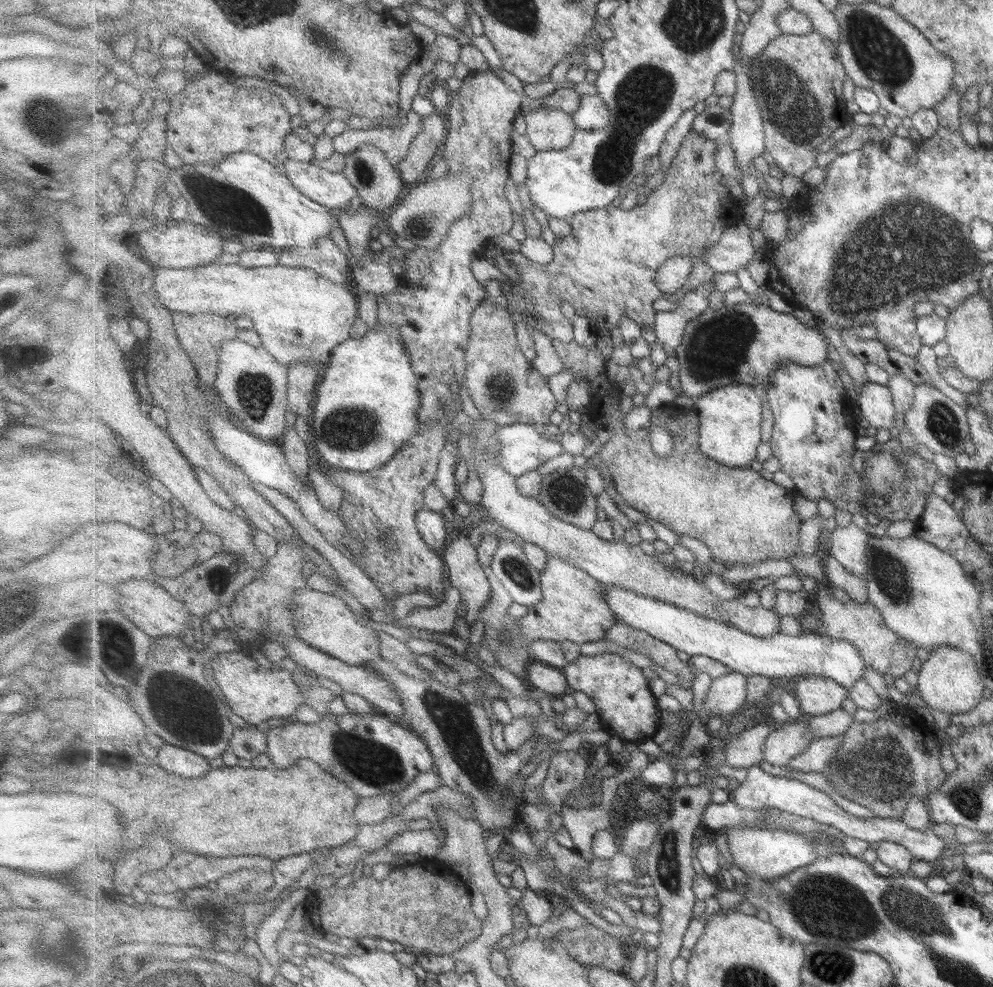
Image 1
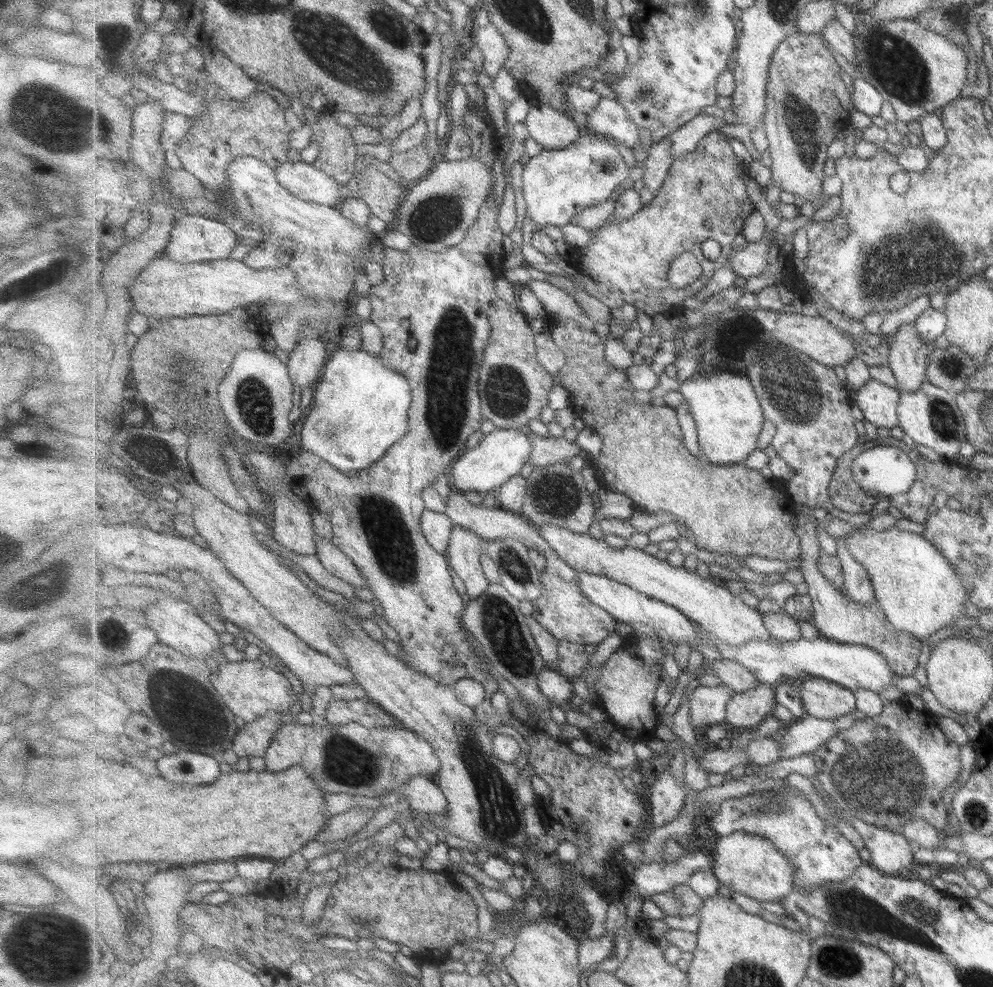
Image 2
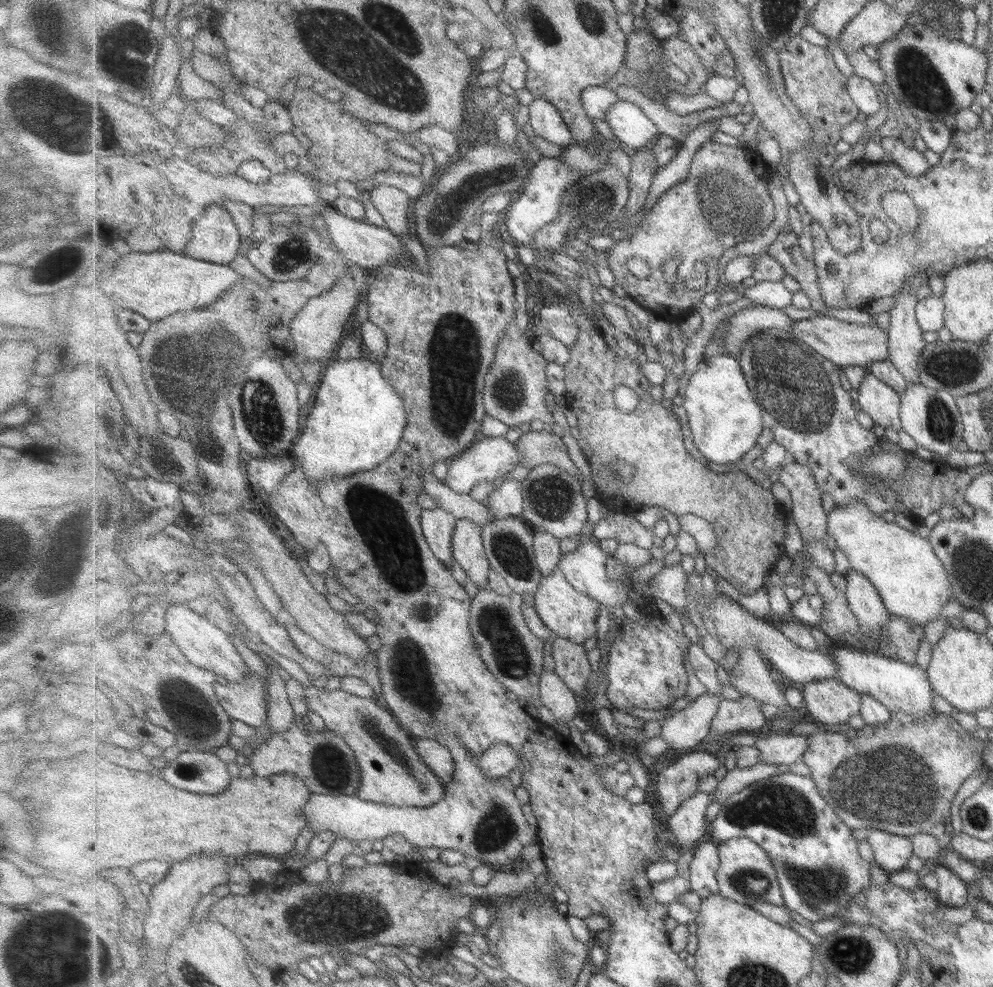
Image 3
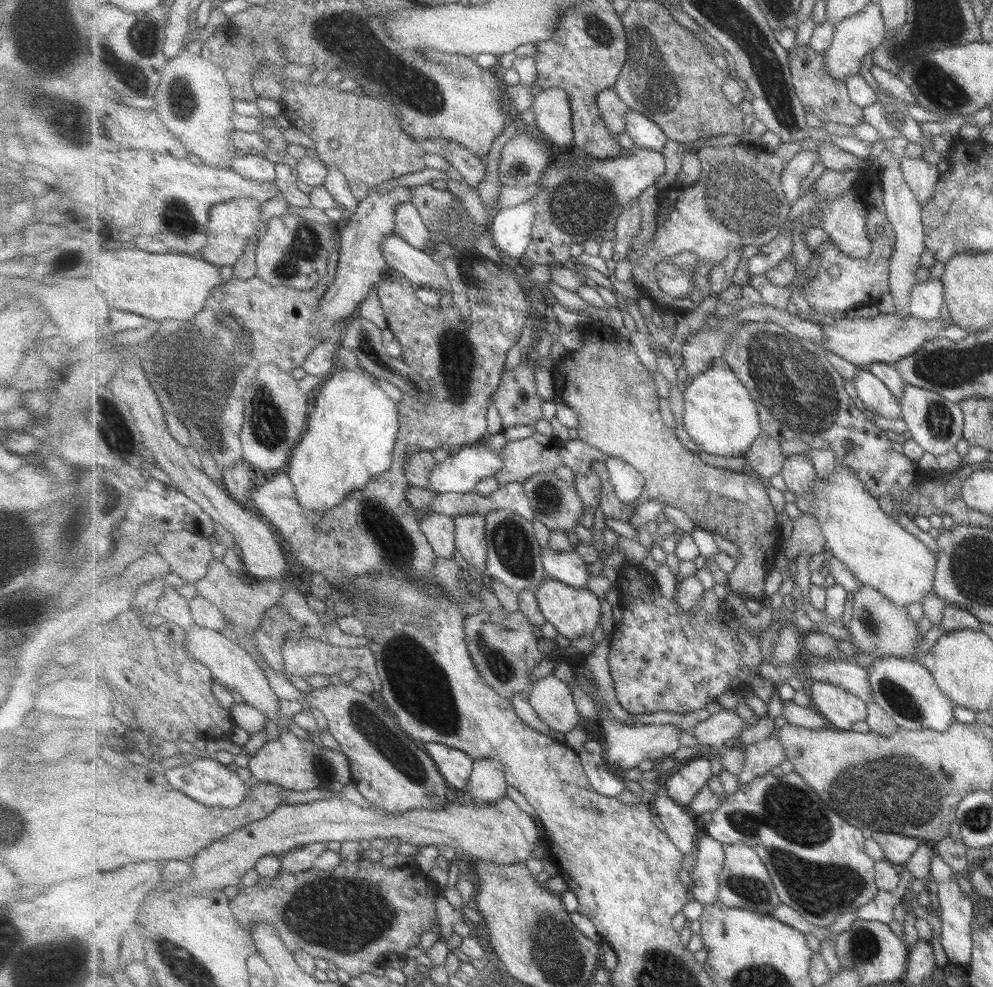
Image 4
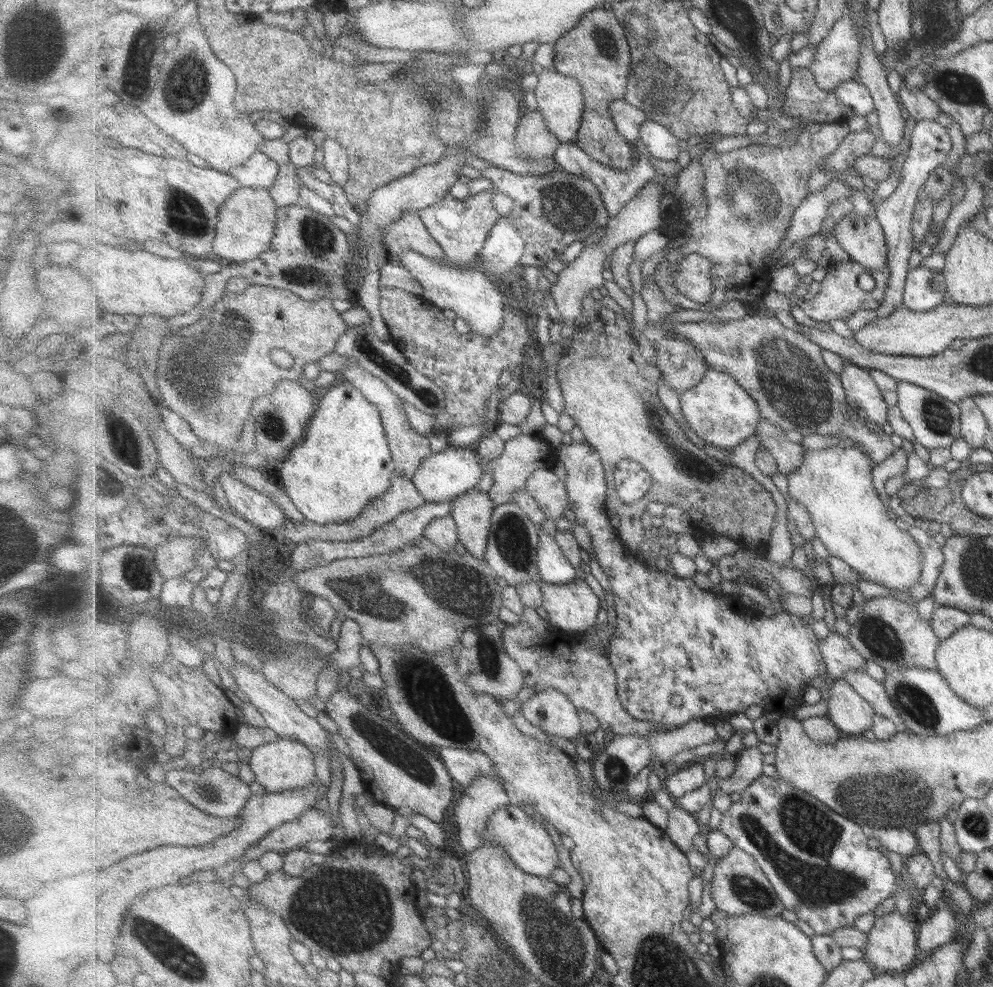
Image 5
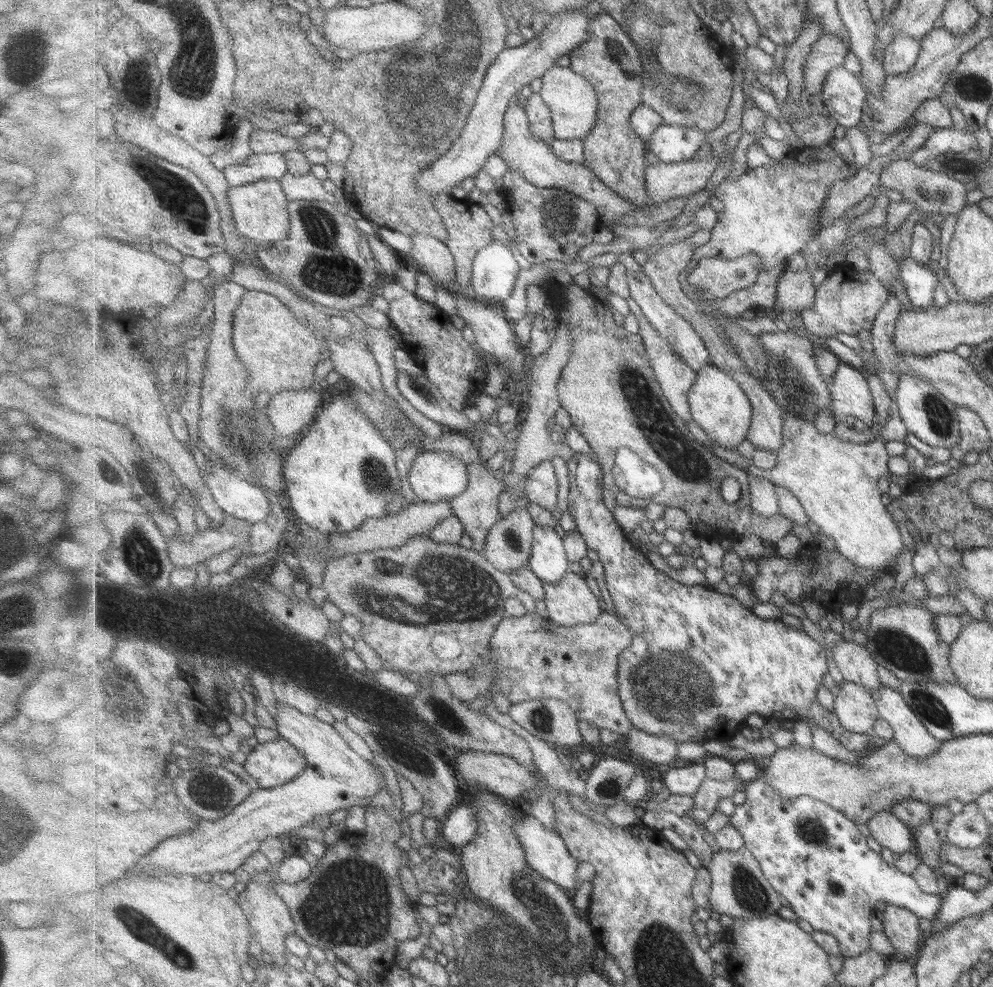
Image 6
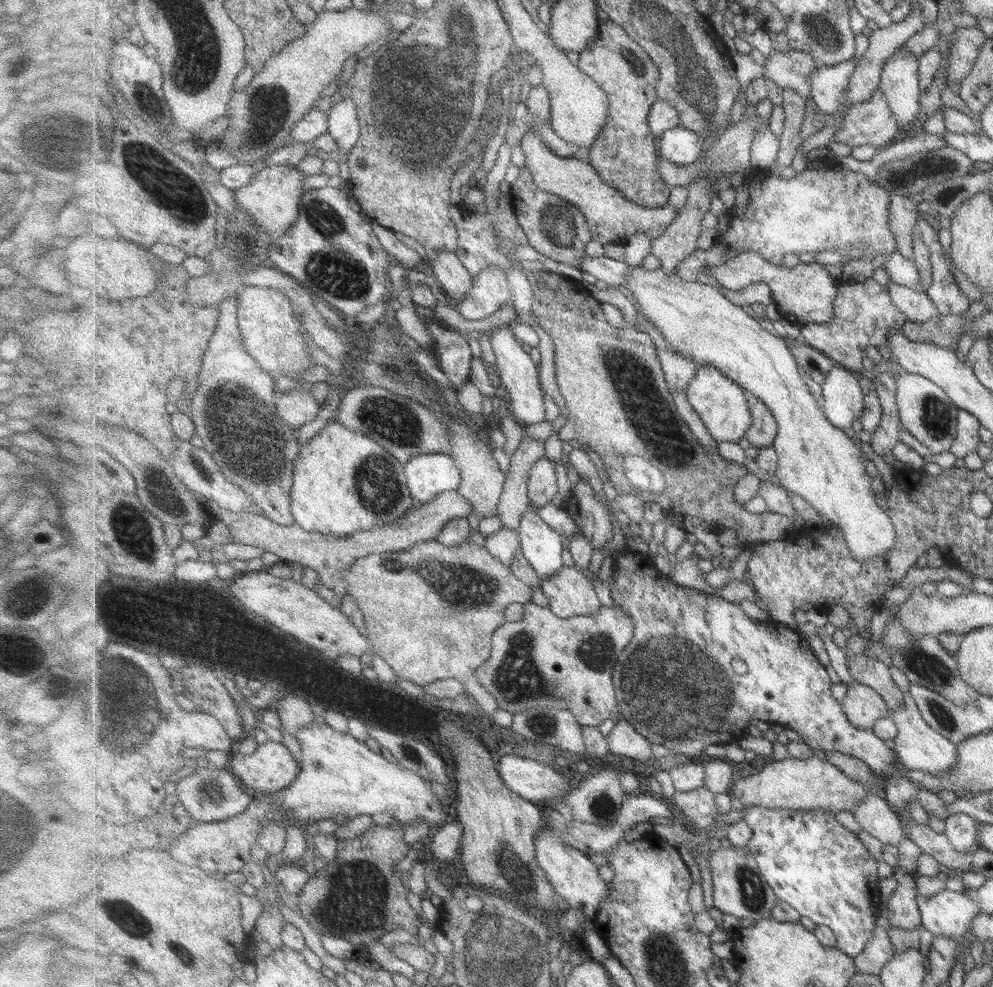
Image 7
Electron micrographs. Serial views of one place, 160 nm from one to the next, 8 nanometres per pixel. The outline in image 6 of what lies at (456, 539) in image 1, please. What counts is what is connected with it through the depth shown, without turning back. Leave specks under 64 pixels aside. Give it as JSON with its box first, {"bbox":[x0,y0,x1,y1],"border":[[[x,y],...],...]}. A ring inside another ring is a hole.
{"bbox":[450,459,507,553],"border":[[[479,459],[474,463],[468,464],[468,466],[470,484],[458,497],[452,498],[450,503],[452,504],[454,515],[463,522],[464,530],[473,538],[475,550],[481,553],[485,548],[487,535],[502,517],[500,497],[507,488],[505,482],[495,476],[495,471],[491,472],[487,468],[484,459]]]}

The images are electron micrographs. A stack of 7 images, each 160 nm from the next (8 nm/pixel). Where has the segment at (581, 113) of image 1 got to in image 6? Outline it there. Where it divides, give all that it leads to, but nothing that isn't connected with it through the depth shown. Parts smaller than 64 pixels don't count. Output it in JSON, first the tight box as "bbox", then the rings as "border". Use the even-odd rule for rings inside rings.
{"bbox":[647,124,709,163],"border":[[[662,124],[647,148],[663,163],[690,161],[708,143],[707,134],[709,131]]]}

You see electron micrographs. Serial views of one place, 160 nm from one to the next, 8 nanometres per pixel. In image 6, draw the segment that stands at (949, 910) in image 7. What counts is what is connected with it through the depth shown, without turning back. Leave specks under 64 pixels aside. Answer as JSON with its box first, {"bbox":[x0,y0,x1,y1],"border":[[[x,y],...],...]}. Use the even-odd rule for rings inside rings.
{"bbox":[729,777,944,958],"border":[[[763,777],[742,786],[742,789],[746,794],[746,801],[743,804],[736,806],[735,814],[730,817],[729,822],[735,826],[738,831],[741,831],[741,834],[744,836],[745,847],[747,847],[760,862],[760,866],[763,868],[767,880],[780,894],[783,906],[793,910],[799,918],[806,920],[815,931],[828,932],[829,934],[836,936],[836,939],[840,942],[840,949],[844,957],[853,958],[866,953],[871,949],[870,942],[873,933],[871,931],[871,918],[873,916],[871,911],[873,911],[873,913],[877,912],[877,904],[881,904],[881,902],[886,903],[887,906],[892,905],[911,910],[911,912],[918,915],[919,918],[925,918],[925,920],[929,920],[932,924],[936,921],[939,911],[941,911],[941,908],[943,907],[944,895],[927,893],[919,886],[917,879],[913,875],[901,872],[896,867],[895,862],[891,861],[888,856],[886,858],[881,858],[877,852],[873,852],[873,850],[867,846],[867,838],[859,832],[857,823],[854,819],[850,819],[846,814],[843,814],[843,811],[837,810],[835,807],[829,806],[826,802],[821,802],[819,799],[811,798],[809,796],[802,796],[797,800],[785,800],[778,795],[777,790],[774,790],[774,787],[770,786],[770,783]]]}

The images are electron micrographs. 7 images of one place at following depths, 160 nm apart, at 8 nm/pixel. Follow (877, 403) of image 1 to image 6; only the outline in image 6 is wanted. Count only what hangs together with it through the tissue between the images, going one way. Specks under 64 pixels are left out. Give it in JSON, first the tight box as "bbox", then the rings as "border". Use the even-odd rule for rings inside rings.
{"bbox":[830,363,877,427],"border":[[[841,363],[830,384],[831,410],[838,422],[855,417],[868,427],[875,423],[877,406],[870,389],[869,375],[863,369]]]}

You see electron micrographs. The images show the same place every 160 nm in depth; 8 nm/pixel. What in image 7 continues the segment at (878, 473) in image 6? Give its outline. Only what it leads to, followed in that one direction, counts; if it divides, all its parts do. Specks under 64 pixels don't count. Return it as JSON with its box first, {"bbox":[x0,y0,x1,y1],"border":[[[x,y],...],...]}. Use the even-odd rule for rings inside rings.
{"bbox":[627,265,898,560],"border":[[[643,265],[632,267],[627,276],[627,293],[635,301],[641,316],[650,320],[671,348],[698,367],[709,365],[734,379],[746,392],[761,399],[770,407],[778,423],[778,436],[772,447],[778,454],[779,468],[772,474],[785,489],[800,495],[817,512],[841,530],[855,558],[867,560],[891,550],[898,533],[888,511],[878,502],[874,493],[872,476],[867,474],[859,446],[823,414],[822,403],[813,396],[807,380],[801,376],[796,356],[787,348],[787,338],[773,336],[759,322],[757,315],[749,316],[719,286],[687,282],[675,274],[665,274],[663,269],[647,270]]]}

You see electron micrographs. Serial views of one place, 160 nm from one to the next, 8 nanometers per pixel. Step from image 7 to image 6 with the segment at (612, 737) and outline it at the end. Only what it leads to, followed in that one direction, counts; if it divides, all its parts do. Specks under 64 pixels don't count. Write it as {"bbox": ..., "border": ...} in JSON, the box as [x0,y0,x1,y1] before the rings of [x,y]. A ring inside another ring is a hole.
{"bbox":[625,728,679,765],"border":[[[634,728],[626,734],[625,744],[635,756],[645,759],[650,765],[667,765],[678,758],[679,742],[676,742],[672,736],[657,736]]]}

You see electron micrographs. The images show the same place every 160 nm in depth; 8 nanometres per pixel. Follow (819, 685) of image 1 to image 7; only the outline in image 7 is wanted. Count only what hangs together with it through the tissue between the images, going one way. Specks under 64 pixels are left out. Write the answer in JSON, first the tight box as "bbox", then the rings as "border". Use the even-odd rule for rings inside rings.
{"bbox":[842,681,891,729],"border":[[[856,681],[848,686],[842,706],[850,722],[860,729],[873,729],[877,721],[891,714],[890,707],[878,691]]]}

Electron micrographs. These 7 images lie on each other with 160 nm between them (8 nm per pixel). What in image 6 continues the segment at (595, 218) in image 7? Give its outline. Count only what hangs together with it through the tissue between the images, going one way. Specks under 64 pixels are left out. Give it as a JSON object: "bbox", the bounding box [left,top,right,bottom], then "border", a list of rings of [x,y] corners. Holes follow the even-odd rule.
{"bbox":[497,101,636,229],"border":[[[513,101],[505,115],[504,127],[505,133],[497,155],[503,158],[511,171],[518,171],[519,174],[523,174],[523,178],[527,182],[543,189],[555,188],[569,191],[571,194],[578,195],[579,198],[595,204],[595,207],[599,210],[599,217],[601,217],[600,227],[603,228],[608,229],[611,225],[615,225],[617,221],[621,221],[623,215],[629,215],[635,211],[636,207],[633,204],[630,204],[626,199],[621,198],[611,190],[609,186],[606,186],[587,166],[564,162],[554,154],[551,144],[543,142],[541,138],[535,138],[531,134],[525,106]]]}

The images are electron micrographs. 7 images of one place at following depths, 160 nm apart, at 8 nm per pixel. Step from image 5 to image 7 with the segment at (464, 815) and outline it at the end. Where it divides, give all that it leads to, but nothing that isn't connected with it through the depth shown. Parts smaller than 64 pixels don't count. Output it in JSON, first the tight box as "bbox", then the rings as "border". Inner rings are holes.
{"bbox":[425,821,463,866],"border":[[[459,821],[446,823],[445,826],[432,832],[430,841],[425,844],[429,846],[432,856],[450,866],[460,852],[463,831]]]}

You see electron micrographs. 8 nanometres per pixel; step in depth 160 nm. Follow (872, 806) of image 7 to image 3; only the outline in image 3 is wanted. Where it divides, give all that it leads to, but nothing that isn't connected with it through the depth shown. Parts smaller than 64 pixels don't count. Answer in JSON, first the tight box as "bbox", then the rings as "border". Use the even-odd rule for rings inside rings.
{"bbox":[867,829,914,872],"border":[[[867,829],[867,837],[874,852],[874,862],[889,872],[903,871],[914,854],[910,837],[891,834],[885,830]]]}

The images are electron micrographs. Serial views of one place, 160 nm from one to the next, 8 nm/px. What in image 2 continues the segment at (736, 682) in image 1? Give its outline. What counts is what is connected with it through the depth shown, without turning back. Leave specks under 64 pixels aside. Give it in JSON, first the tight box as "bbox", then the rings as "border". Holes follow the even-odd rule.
{"bbox":[689,684,735,735],"border":[[[725,684],[713,688],[699,686],[689,698],[690,724],[699,735],[713,724],[719,725],[726,720],[727,708],[731,698],[735,698],[735,691]]]}

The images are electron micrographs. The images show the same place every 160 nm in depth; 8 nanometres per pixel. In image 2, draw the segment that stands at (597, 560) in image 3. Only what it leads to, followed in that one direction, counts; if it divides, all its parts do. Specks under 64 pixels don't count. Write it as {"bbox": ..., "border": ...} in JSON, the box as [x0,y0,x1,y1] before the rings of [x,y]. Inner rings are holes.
{"bbox":[578,571,701,650],"border":[[[578,571],[578,574],[579,584],[582,586],[583,594],[586,594],[586,597],[591,599],[591,602],[607,610],[607,613],[611,614],[619,622],[627,625],[637,623],[647,626],[654,631],[661,630],[665,632],[664,640],[667,642],[675,641],[676,645],[687,642],[694,650],[701,644],[699,631],[695,629],[693,622],[683,614],[682,610],[666,602],[661,602],[659,599],[649,598],[646,594],[635,590],[634,587],[624,585],[615,579],[581,571]]]}

